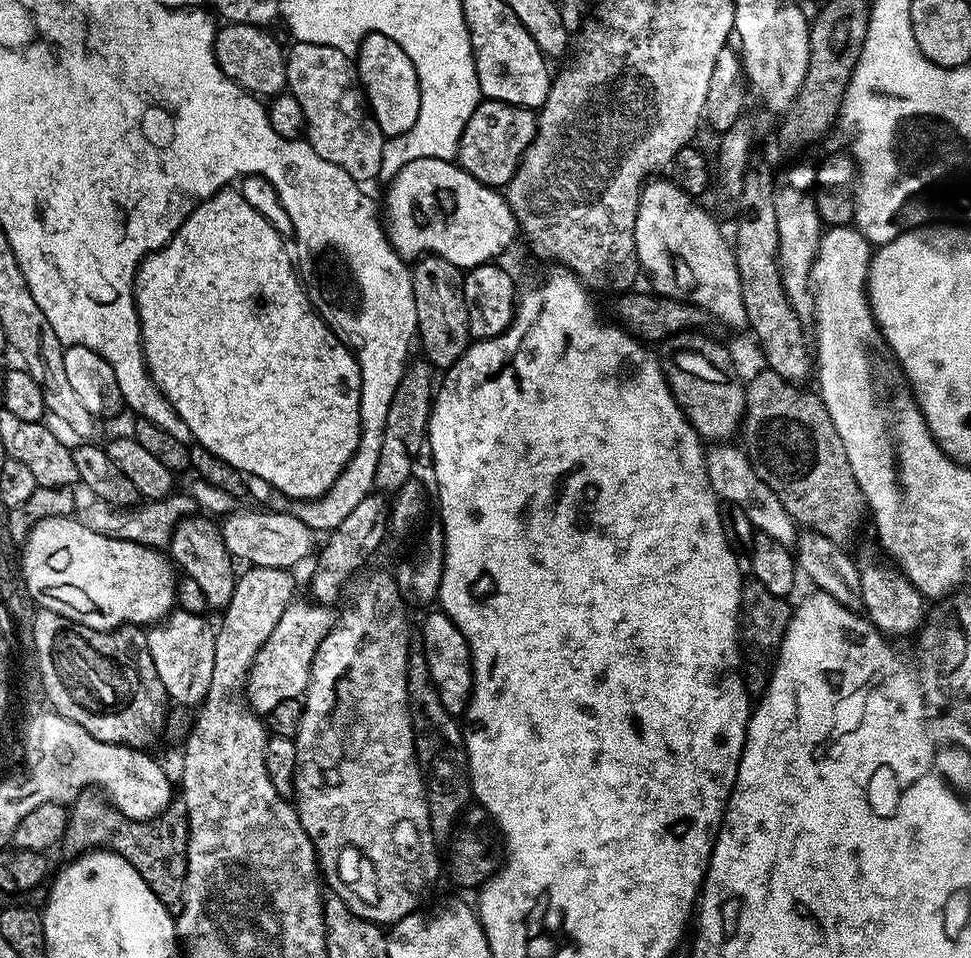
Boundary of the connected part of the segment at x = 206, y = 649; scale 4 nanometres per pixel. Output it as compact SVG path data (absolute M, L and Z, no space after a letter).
M176 610L147 633L150 658L154 658L154 670L158 670L158 678L162 678L169 701L199 705L207 697L210 678L214 674L216 628L208 625L206 620L198 613Z

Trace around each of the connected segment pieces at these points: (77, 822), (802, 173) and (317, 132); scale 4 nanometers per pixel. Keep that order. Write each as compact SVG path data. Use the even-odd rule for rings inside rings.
M91 791L82 792L71 805L68 825L64 831L62 849L65 857L75 858L89 850L107 850L126 858L144 881L154 890L156 897L170 910L175 909L184 899L184 875L188 865L188 808L183 799L173 799L172 803L160 816L153 820L131 820L122 815L116 807L105 802L99 795L91 796Z
M815 163L790 165L784 173L779 173L774 198L774 210L778 213L778 258L782 286L786 290L786 298L790 298L790 306L794 306L794 310L804 322L811 321L816 311L812 290L812 267L822 235L822 221L816 209L816 169Z
M296 42L286 52L287 91L298 98L304 111L306 140L326 162L334 162L358 182L376 180L382 166L382 150L386 137L366 107L357 65L353 57L342 54L334 46L318 46Z

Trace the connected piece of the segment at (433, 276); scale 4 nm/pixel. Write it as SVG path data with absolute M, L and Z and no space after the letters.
M421 256L411 265L414 306L416 307L416 331L418 344L424 347L423 359L433 369L446 370L462 358L468 348L468 315L464 297L464 272L441 256Z

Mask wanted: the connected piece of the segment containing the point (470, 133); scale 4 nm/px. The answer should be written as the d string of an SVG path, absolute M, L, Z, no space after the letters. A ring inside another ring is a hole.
M481 99L479 106L470 114L466 130L458 142L456 160L460 167L478 178L486 186L500 190L514 178L524 152L536 133L537 113L530 108L519 108L504 100Z

